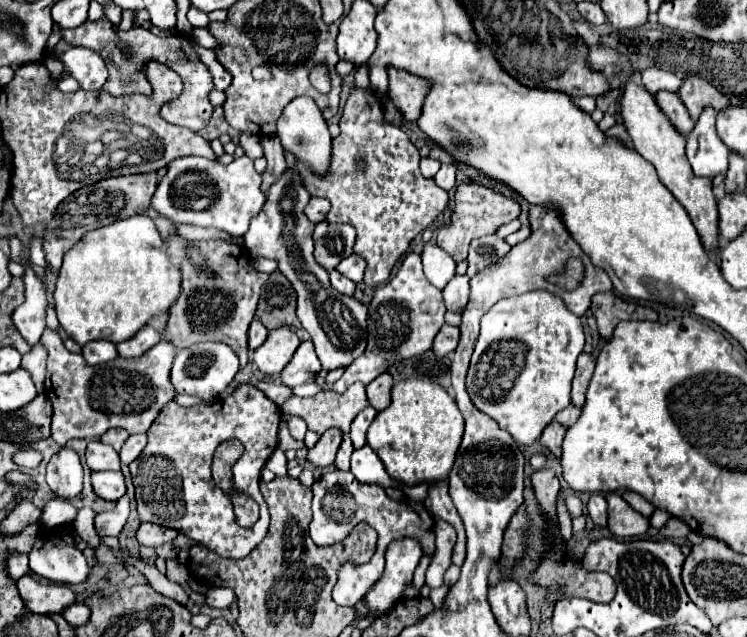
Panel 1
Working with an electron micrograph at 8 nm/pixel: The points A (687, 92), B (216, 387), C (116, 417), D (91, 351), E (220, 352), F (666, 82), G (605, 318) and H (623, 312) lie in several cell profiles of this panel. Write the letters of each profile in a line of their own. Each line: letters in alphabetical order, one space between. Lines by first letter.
A
B E
C
D
F
G H

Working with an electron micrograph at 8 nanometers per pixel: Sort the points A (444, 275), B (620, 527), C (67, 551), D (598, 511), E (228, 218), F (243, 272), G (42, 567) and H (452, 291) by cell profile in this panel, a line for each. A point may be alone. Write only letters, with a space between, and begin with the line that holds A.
A
B
C G
D
E
F
H

